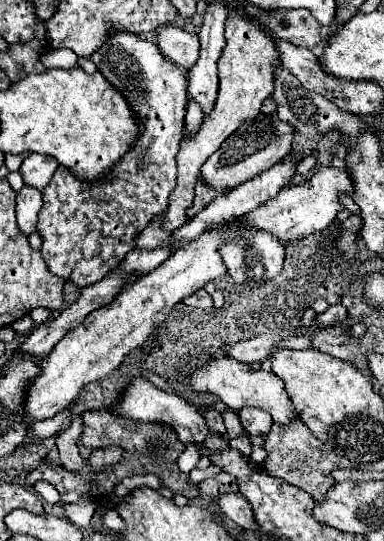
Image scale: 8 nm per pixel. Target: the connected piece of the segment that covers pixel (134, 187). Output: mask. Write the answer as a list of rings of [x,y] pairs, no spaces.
[[[118,31],[116,35],[106,39],[106,43],[92,55],[92,61],[96,63],[98,71],[124,93],[130,107],[140,117],[144,133],[136,141],[134,149],[126,153],[126,157],[114,167],[110,181],[78,181],[68,169],[58,167],[52,175],[52,181],[42,189],[44,207],[38,213],[38,233],[44,239],[42,257],[52,275],[62,277],[64,281],[70,281],[80,289],[94,285],[108,273],[112,273],[120,265],[122,257],[126,257],[126,253],[136,247],[134,239],[138,237],[138,231],[142,231],[152,217],[166,211],[168,197],[176,185],[176,153],[184,137],[182,131],[188,103],[188,83],[182,71],[174,63],[170,63],[154,43],[148,43],[140,35]]]

